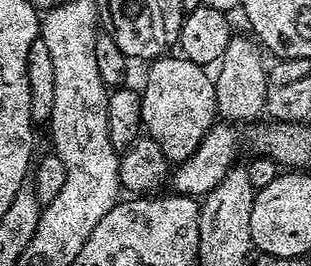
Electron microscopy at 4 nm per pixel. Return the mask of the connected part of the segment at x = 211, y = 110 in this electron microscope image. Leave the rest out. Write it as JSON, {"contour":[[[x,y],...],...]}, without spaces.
{"contour":[[[173,54],[159,58],[146,72],[146,89],[141,89],[142,123],[145,131],[160,146],[167,161],[187,160],[216,123],[218,99],[214,82],[203,65]]]}

